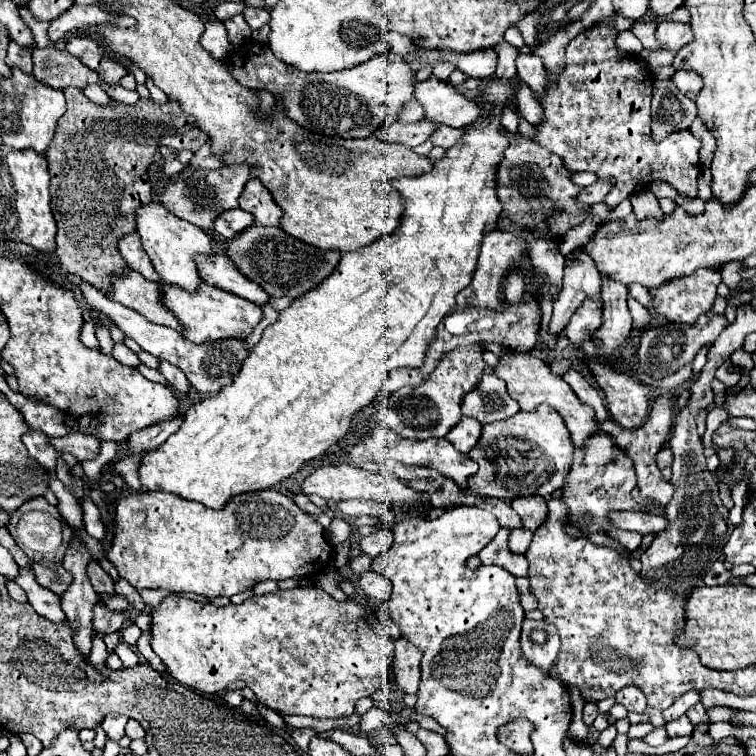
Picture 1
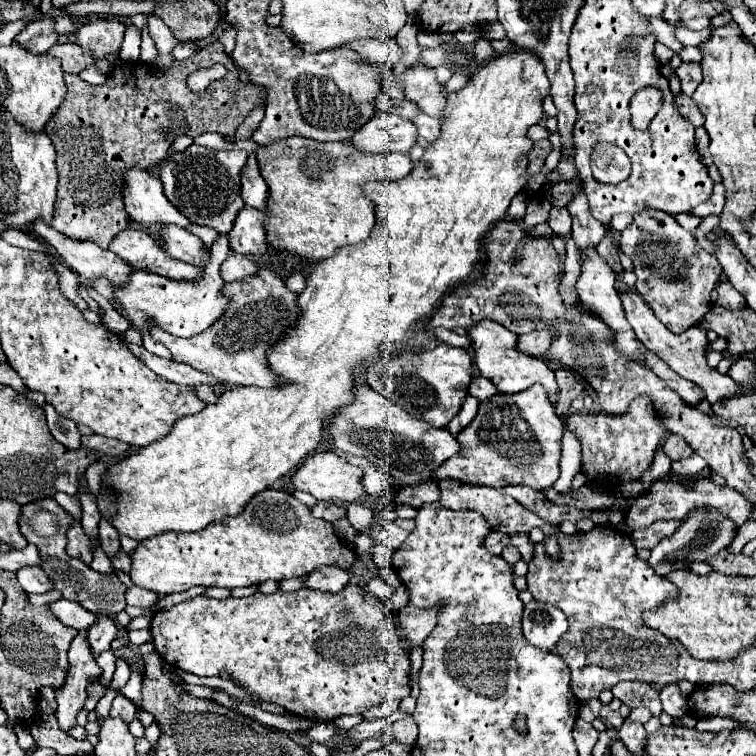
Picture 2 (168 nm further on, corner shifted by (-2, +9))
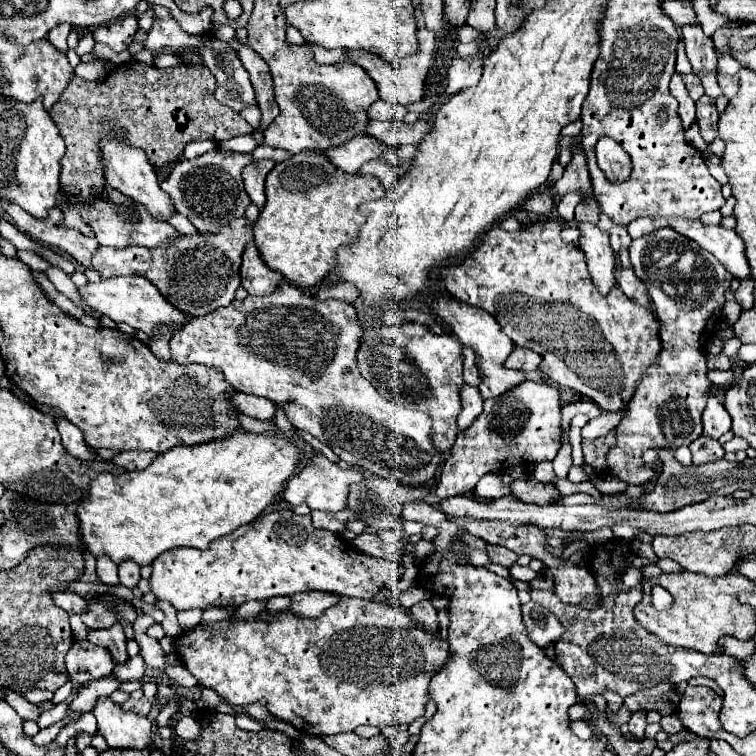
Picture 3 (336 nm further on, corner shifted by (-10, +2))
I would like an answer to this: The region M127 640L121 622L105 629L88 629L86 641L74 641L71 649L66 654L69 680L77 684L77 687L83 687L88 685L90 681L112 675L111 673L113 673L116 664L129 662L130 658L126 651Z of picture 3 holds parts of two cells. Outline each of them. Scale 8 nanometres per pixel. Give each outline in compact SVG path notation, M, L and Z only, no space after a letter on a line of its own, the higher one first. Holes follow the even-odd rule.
M121 622L105 629L88 629L86 639L94 645L107 647L108 651L111 651L116 664L129 662L130 658L126 651L127 640Z
M74 641L66 654L69 680L77 684L77 687L109 677L115 665L113 655L107 647L94 645L90 641Z

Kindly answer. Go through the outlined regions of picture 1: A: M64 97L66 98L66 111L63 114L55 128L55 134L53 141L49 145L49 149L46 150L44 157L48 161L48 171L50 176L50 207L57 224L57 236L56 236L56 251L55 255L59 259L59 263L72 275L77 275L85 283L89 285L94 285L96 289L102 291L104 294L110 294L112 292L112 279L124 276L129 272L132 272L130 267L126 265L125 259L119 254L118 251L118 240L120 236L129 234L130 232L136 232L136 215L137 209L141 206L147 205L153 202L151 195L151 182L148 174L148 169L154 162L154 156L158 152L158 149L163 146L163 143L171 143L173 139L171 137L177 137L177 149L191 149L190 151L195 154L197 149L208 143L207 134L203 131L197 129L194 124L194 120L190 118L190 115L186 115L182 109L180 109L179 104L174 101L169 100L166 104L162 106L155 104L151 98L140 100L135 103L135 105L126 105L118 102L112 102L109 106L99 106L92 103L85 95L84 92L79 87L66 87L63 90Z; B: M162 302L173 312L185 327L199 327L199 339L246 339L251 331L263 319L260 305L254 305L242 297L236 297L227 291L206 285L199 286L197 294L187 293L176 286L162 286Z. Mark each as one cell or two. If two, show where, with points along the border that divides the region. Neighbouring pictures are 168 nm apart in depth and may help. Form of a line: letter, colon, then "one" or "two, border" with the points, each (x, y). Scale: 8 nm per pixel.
A: one
B: one

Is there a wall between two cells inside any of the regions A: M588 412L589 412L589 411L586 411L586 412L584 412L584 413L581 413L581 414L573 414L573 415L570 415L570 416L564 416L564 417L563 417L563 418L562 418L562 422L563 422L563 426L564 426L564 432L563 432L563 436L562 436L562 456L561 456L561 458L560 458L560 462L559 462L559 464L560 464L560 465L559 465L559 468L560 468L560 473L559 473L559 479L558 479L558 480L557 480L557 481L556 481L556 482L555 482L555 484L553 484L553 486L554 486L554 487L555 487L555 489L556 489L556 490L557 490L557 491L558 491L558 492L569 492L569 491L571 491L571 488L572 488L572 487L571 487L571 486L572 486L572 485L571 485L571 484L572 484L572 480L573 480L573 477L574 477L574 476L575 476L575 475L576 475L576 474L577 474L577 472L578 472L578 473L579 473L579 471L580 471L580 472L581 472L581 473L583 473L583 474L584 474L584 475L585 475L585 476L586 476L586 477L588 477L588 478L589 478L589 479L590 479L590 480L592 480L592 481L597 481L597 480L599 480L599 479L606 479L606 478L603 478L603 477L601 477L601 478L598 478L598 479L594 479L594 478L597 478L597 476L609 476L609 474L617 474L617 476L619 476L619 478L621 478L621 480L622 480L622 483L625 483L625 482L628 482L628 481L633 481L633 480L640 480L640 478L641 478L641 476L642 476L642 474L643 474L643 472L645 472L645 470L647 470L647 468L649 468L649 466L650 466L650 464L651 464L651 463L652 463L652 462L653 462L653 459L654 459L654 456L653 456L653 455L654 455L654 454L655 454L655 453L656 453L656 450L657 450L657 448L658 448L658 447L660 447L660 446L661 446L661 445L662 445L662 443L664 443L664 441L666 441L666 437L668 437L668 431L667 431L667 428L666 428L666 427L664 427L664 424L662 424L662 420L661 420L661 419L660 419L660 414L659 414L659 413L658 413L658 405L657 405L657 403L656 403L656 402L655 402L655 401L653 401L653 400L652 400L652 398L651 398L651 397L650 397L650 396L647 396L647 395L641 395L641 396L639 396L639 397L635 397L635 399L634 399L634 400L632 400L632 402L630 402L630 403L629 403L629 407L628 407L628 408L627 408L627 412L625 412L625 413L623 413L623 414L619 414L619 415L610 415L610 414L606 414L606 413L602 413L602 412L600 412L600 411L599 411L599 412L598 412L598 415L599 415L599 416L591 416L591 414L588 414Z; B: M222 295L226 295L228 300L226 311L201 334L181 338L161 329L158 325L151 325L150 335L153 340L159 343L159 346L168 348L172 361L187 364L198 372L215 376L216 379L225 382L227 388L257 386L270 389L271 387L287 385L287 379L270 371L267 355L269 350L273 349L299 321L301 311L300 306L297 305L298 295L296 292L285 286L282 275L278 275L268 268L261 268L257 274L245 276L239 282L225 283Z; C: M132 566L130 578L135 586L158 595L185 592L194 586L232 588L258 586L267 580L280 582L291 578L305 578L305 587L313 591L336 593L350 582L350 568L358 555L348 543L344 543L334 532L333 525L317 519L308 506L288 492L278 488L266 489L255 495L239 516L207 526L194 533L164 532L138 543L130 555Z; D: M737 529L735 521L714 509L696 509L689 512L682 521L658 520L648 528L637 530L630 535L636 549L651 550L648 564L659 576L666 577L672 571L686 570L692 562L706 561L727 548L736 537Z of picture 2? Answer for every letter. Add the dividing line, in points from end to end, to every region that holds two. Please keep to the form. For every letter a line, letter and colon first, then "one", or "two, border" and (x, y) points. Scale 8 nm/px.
A: two, border (569, 416), (567, 418), (567, 426), (581, 448), (580, 470)
B: one
C: two, border (348, 571), (336, 565), (325, 565), (316, 567), (307, 576)
D: two, border (680, 521), (678, 527), (670, 535), (664, 536), (650, 549)

